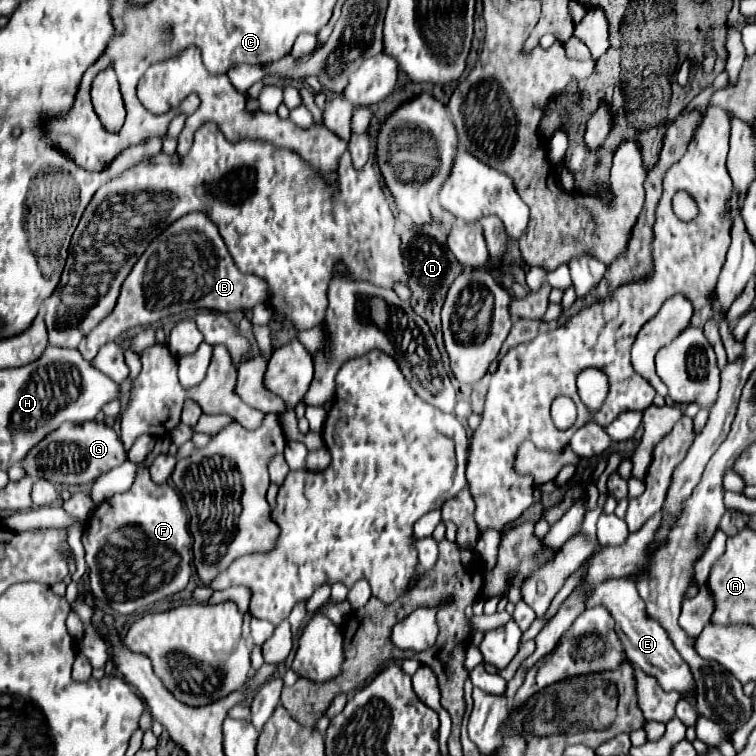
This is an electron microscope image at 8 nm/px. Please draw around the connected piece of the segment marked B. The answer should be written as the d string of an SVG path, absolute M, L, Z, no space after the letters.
M190 213L166 227L148 245L122 283L114 311L82 339L78 351L86 361L92 361L102 345L118 341L134 327L146 327L188 309L208 309L220 313L238 311L242 307L252 309L258 305L258 295L268 295L266 281L240 273L216 225L204 213Z

